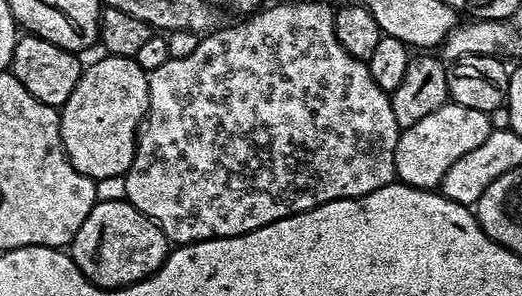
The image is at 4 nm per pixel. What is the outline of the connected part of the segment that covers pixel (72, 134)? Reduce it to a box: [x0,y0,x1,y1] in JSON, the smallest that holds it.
[58,55,148,181]

